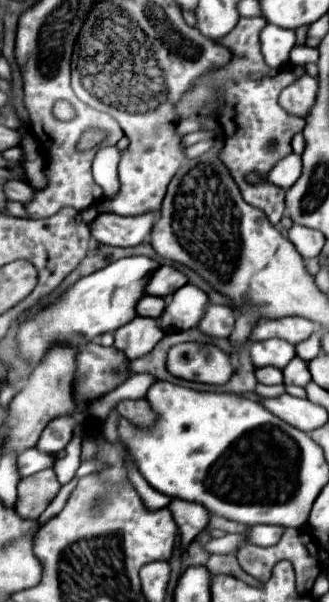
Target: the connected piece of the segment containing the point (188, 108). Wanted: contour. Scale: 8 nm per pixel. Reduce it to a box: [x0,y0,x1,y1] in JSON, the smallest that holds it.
[178,18,306,222]

